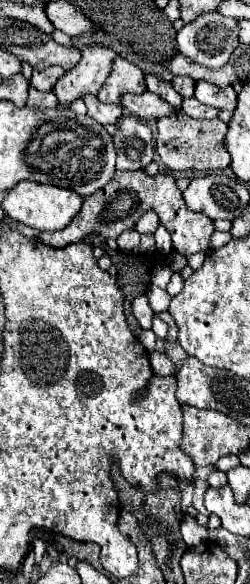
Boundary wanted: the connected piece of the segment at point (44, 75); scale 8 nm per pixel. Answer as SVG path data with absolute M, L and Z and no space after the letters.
M46 68L46 70L34 70L30 86L36 86L36 90L48 92L54 88L56 80L62 78L66 72L62 68Z

